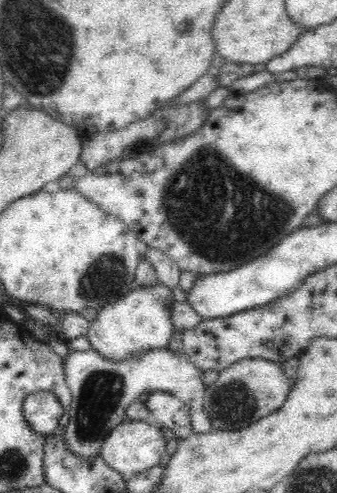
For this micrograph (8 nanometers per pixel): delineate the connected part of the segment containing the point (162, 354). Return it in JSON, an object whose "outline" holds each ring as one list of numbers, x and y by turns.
{"outline":[[169,348,149,350,140,356,129,356,121,362,103,358,93,349,76,351,68,349,63,359,63,376,71,394,71,403,65,407,69,421,63,428,65,448,80,459,100,456,108,433,126,419,126,409,145,391,169,392,188,407,192,431,206,434,212,429,211,420,203,407,206,390,201,380,201,370,187,360,183,350,174,353]]}

